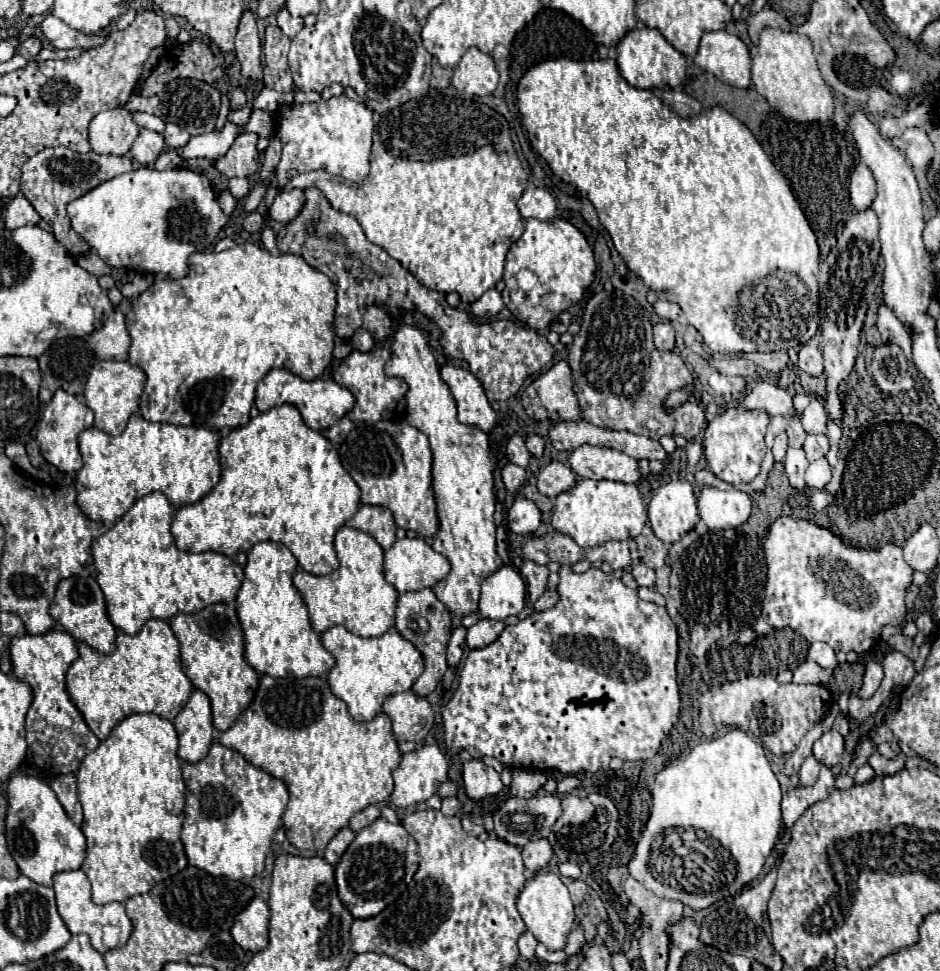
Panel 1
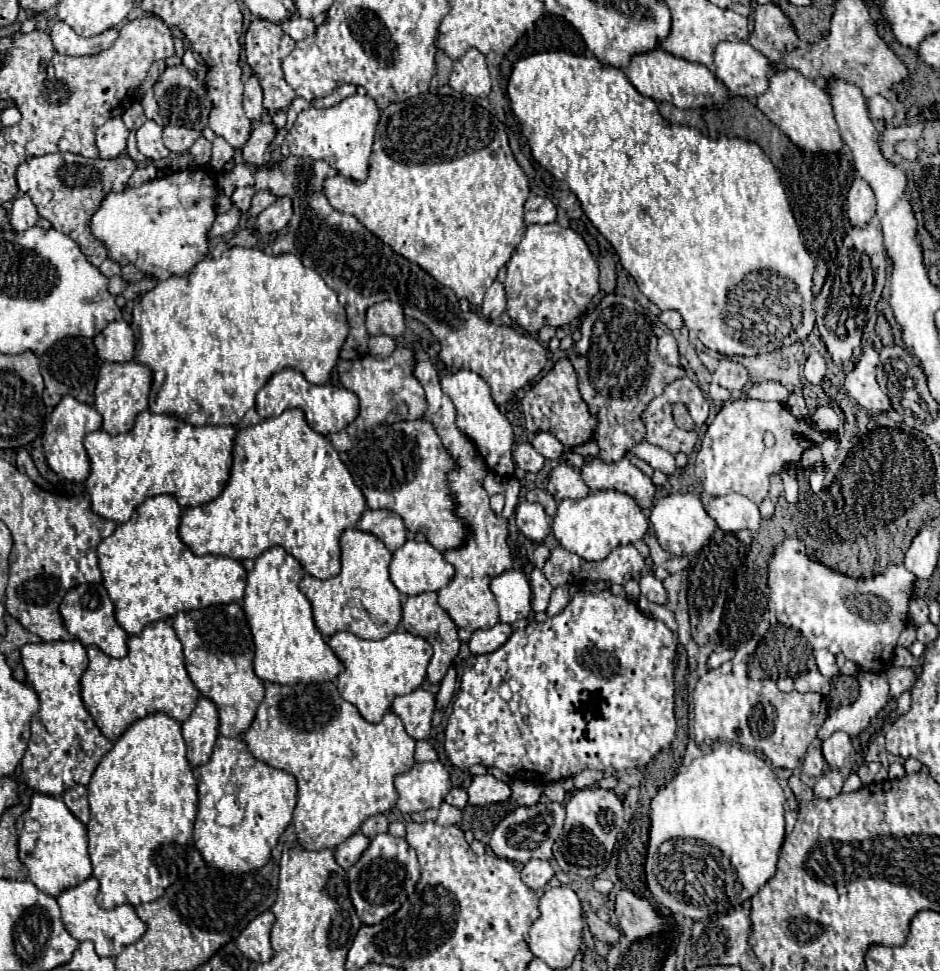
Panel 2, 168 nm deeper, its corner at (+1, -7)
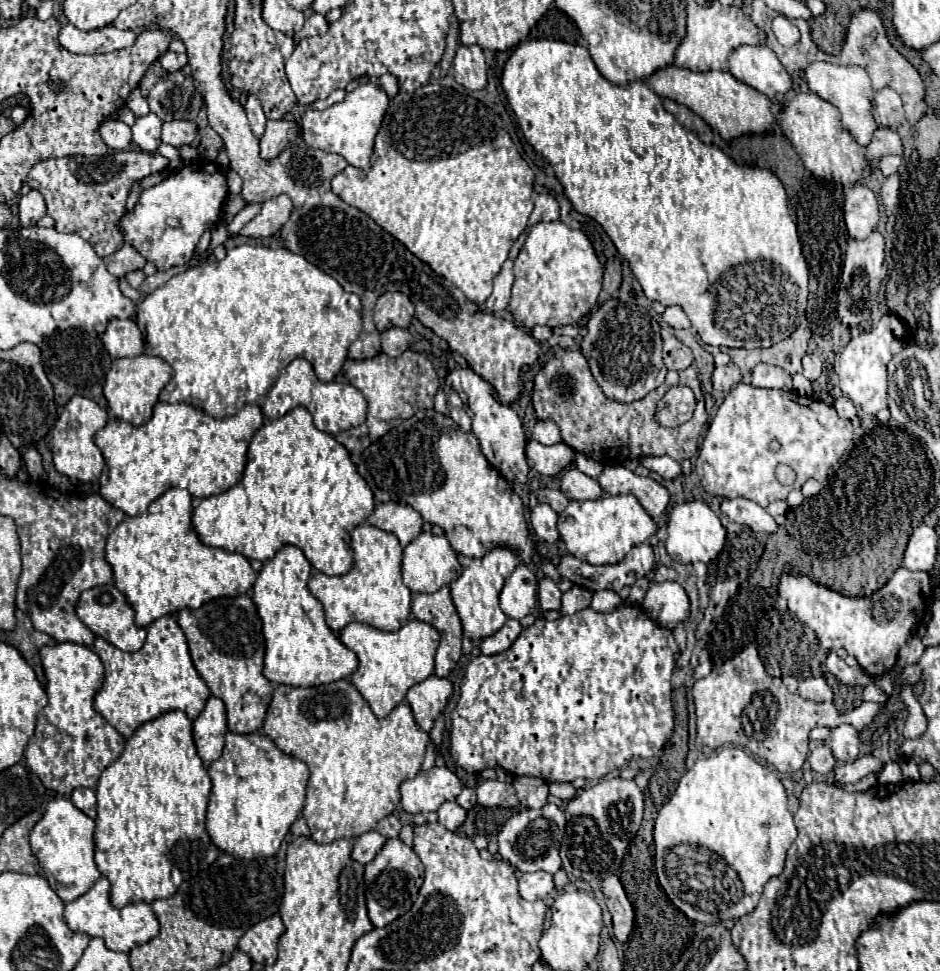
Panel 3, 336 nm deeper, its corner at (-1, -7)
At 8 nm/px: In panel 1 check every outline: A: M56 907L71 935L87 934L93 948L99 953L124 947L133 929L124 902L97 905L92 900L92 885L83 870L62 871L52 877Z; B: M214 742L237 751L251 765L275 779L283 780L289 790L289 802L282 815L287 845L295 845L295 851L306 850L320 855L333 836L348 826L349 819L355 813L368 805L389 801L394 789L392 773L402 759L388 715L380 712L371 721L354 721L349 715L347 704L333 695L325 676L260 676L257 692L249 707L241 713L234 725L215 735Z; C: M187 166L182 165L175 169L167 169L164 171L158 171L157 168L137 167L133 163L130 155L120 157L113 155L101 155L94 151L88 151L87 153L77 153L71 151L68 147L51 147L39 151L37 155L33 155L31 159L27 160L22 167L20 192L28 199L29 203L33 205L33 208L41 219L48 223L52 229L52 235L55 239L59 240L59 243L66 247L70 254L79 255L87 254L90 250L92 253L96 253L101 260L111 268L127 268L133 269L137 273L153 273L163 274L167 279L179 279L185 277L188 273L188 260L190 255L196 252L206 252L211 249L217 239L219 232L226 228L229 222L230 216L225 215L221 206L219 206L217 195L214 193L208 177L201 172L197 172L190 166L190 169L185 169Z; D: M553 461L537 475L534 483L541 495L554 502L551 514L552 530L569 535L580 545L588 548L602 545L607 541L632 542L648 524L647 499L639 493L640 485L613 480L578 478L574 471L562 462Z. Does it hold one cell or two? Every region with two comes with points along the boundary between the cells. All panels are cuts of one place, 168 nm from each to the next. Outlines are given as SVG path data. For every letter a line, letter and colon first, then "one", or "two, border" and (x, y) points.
A: one
B: one
C: two, border (136, 166), (97, 184), (71, 200), (65, 206), (65, 212), (71, 228), (90, 249)
D: two, border (578, 478), (572, 486), (563, 490), (553, 501)

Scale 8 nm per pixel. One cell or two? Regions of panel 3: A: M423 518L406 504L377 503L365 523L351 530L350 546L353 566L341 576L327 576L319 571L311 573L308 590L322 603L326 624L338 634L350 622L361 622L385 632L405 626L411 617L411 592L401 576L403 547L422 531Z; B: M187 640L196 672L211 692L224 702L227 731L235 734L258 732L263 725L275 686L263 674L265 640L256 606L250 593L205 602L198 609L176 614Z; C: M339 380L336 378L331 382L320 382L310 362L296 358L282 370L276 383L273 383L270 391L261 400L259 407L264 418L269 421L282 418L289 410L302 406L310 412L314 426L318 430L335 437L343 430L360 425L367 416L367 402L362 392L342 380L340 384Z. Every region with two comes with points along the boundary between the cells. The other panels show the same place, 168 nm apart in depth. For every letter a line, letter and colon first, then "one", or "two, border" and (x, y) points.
A: two, border (366, 522), (391, 533), (402, 547)
B: one
C: one

